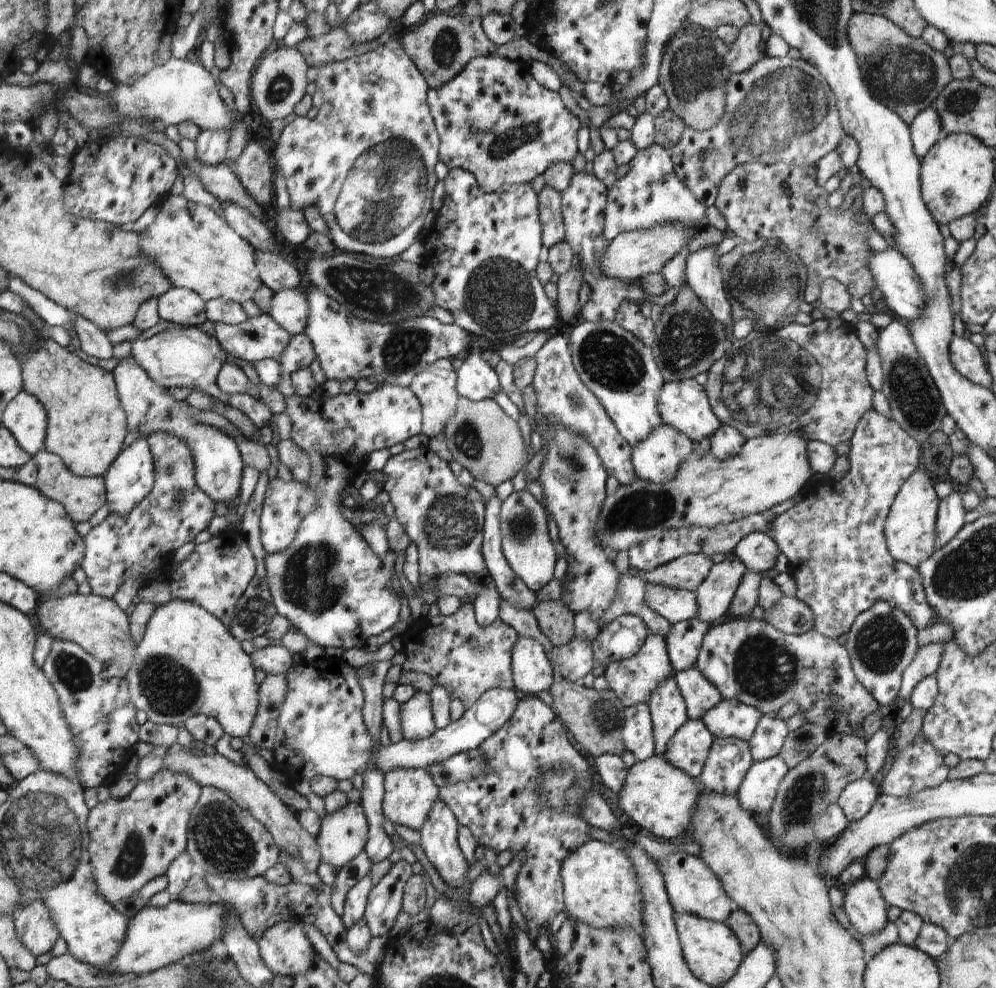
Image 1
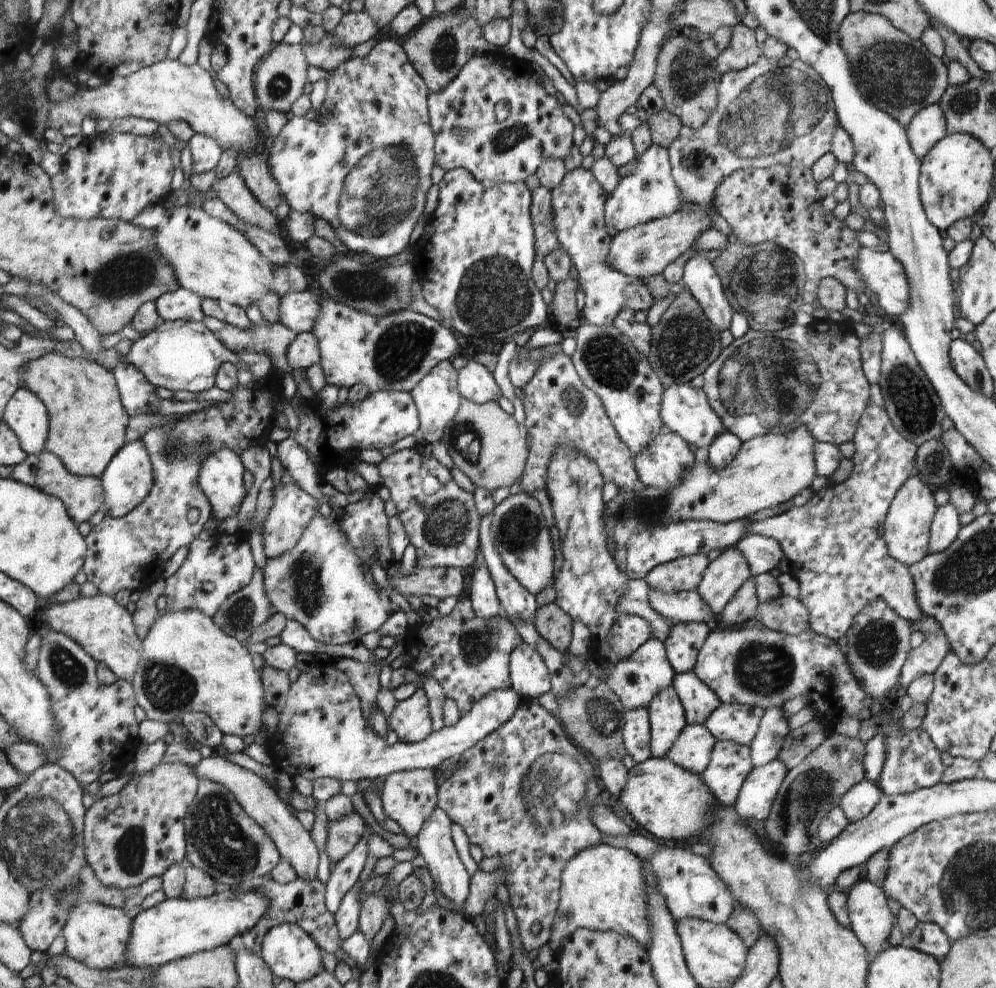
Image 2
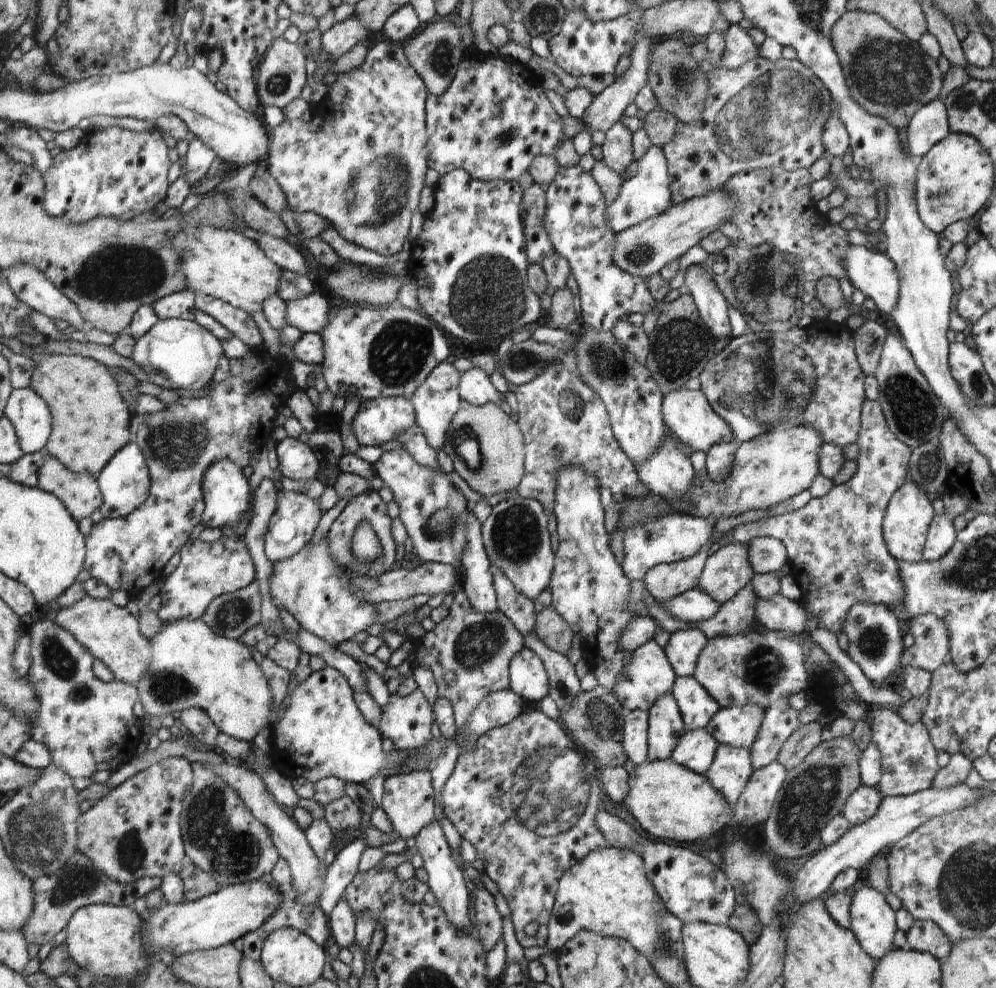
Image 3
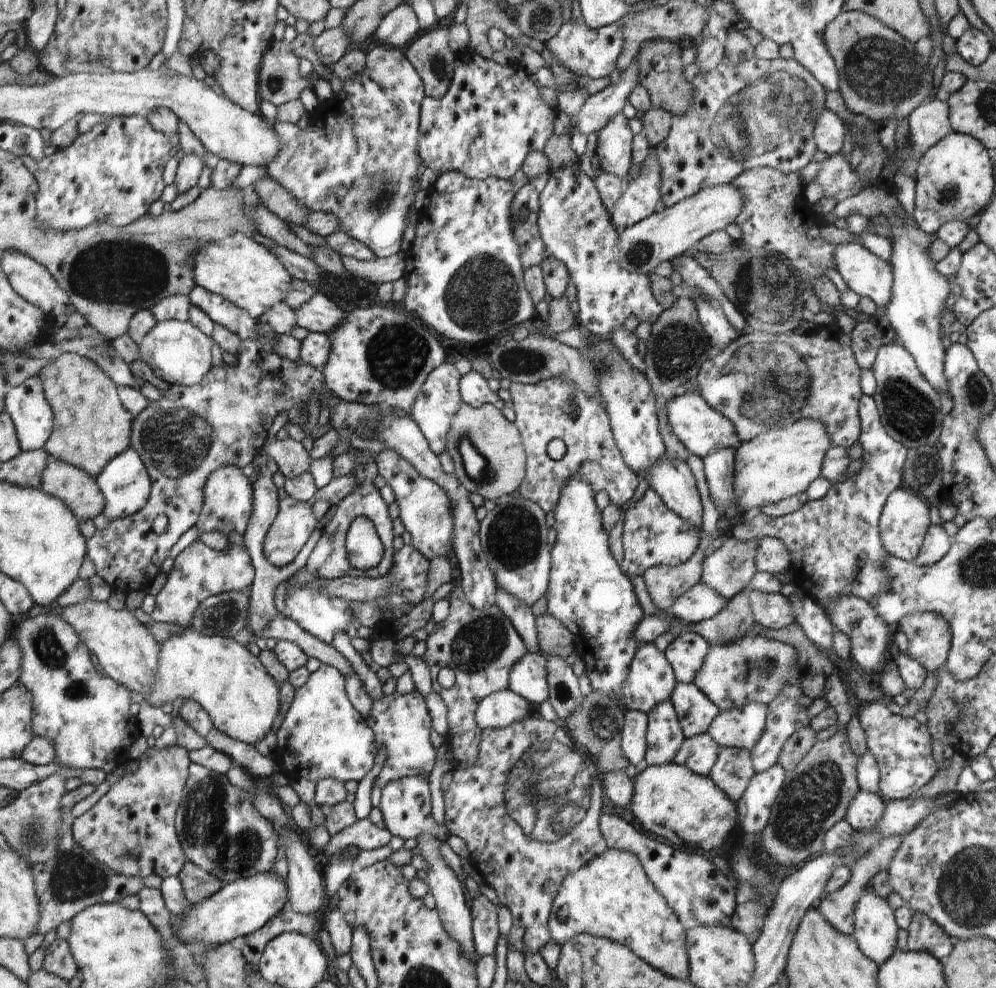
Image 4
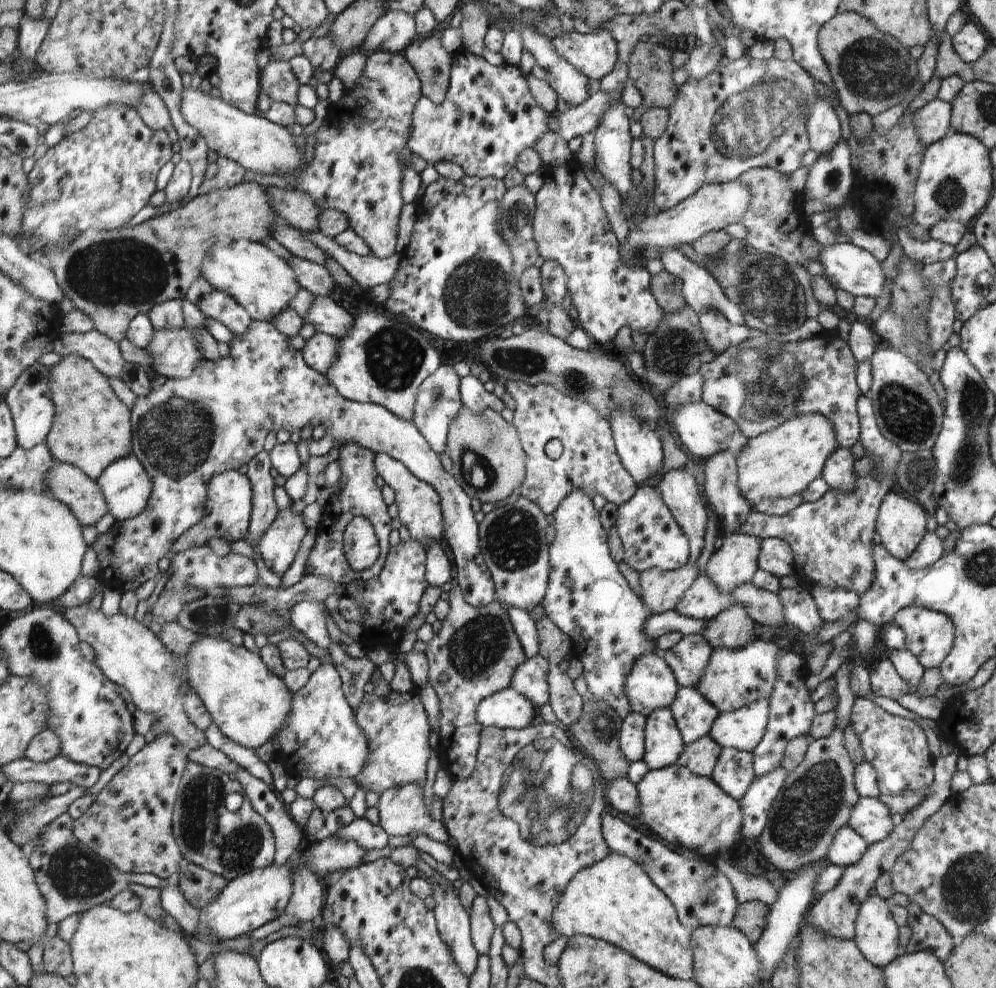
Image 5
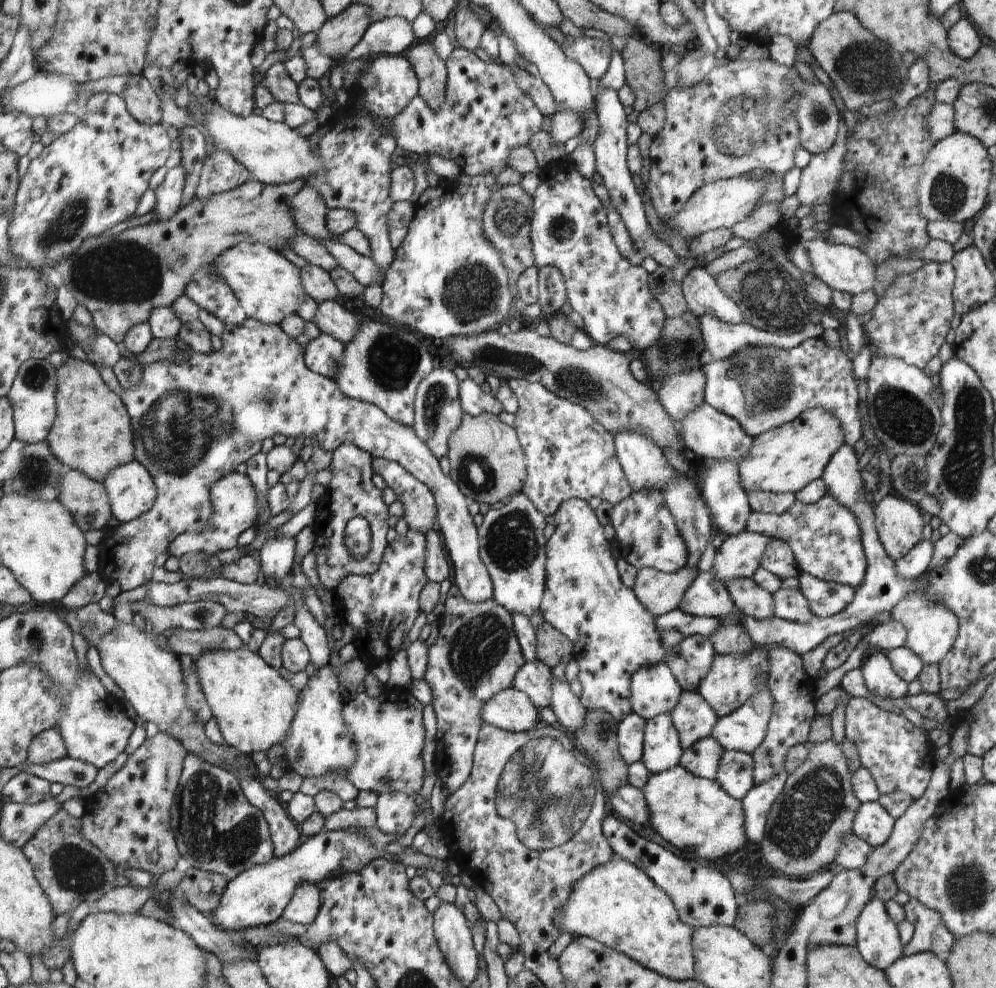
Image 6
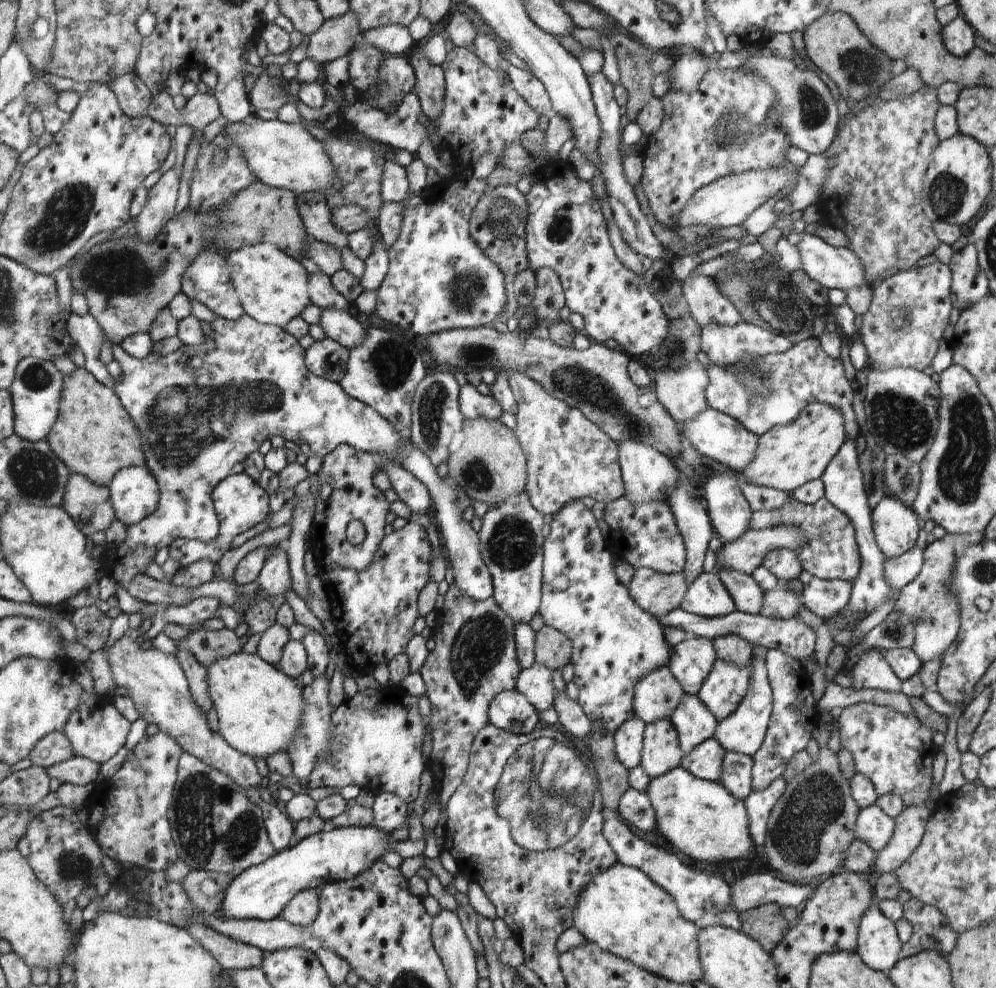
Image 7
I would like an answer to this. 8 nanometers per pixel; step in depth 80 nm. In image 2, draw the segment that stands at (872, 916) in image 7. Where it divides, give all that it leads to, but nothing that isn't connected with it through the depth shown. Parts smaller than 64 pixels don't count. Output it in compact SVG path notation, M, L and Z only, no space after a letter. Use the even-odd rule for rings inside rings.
M860 880L846 894L850 929L872 956L880 953L887 945L890 930L896 923L896 916L890 911L884 892L872 882Z

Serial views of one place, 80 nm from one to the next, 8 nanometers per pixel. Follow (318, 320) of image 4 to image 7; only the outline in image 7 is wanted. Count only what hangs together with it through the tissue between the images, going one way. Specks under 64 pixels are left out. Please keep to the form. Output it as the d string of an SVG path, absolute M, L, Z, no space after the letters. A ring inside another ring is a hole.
M321 309L319 324L328 338L348 350L360 346L365 339L365 329L346 311Z

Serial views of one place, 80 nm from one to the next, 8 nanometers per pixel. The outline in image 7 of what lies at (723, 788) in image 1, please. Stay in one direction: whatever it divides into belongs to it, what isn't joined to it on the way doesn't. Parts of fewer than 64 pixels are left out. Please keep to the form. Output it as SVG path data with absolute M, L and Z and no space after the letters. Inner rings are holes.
M727 751L722 761L720 783L736 798L746 800L753 792L751 782L754 780L754 758L742 753Z

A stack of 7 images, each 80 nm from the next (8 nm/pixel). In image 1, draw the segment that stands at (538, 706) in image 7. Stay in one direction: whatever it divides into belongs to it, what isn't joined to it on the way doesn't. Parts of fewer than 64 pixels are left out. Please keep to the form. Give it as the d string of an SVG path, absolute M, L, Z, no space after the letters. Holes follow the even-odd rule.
M519 636L511 666L515 678L515 691L519 695L540 695L554 684L553 665L542 642Z

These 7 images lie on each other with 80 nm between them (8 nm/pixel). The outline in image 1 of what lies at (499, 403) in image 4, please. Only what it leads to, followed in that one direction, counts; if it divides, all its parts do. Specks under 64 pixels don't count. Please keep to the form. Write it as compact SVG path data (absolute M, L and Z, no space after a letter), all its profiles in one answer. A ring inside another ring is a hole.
M469 353L457 372L457 391L460 397L472 401L494 399L501 391L496 372L480 353Z

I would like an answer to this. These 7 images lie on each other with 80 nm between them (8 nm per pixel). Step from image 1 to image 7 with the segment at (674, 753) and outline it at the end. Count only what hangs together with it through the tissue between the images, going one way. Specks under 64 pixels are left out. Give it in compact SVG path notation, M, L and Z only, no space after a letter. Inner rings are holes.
M712 737L692 750L691 753L683 755L681 767L691 771L696 778L720 783L722 761L726 752L722 743Z

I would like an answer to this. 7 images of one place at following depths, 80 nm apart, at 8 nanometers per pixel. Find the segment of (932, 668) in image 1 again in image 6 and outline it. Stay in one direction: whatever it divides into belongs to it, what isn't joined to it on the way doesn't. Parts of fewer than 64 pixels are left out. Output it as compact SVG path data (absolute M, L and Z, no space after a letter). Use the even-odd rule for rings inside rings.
M916 590L916 594L908 594L906 598L902 598L892 610L891 619L900 622L906 628L907 638L904 647L910 648L923 665L938 665L957 640L958 618L944 604L930 600L928 594L922 594L920 590Z

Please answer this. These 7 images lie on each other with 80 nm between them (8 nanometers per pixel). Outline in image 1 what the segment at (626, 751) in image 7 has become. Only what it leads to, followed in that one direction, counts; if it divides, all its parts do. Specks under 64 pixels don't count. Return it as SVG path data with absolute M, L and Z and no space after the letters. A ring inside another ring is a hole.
M648 704L626 707L621 728L625 748L634 755L636 761L655 756L655 724L652 723L651 708Z

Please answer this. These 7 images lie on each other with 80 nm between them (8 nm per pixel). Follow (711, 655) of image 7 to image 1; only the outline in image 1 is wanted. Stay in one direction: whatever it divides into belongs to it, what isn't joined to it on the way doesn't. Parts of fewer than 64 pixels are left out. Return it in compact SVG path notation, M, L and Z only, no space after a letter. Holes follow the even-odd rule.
M696 617L671 624L665 640L674 672L689 670L696 665L708 628L708 624Z

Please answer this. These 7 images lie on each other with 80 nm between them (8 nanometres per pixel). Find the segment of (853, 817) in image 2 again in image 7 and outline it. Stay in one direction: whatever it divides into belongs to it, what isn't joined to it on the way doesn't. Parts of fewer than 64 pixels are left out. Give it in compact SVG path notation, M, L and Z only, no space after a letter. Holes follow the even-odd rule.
M874 803L860 809L855 822L855 838L865 842L877 853L888 844L894 829L895 819L886 816Z

